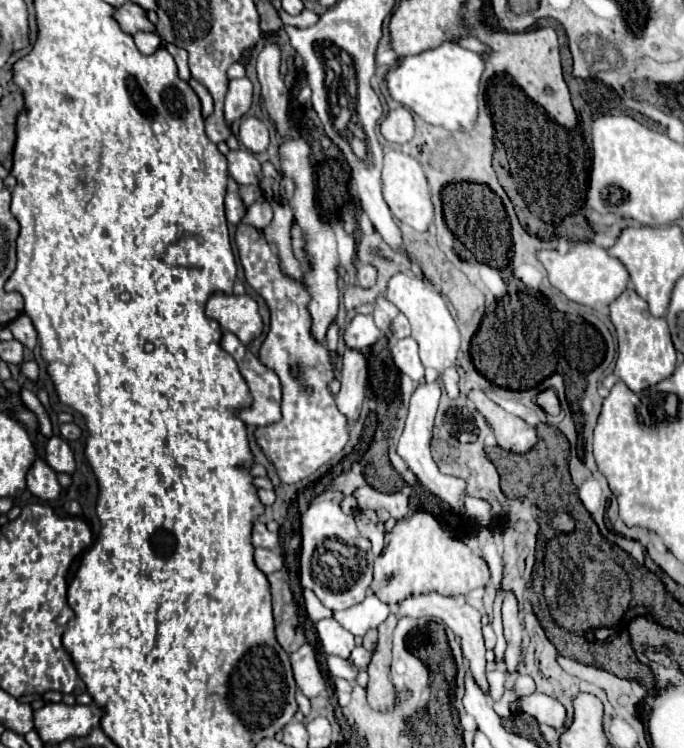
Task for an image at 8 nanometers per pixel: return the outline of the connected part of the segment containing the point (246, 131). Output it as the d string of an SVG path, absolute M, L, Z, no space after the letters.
M242 117L242 121L240 121L240 141L248 151L264 153L268 143L270 143L268 125L264 121L260 121L258 117Z

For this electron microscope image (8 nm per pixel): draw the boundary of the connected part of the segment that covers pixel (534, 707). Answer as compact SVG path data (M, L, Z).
M532 693L528 697L520 699L520 709L526 715L532 715L538 723L544 723L552 729L564 729L566 727L566 709L560 701L544 695L544 693Z

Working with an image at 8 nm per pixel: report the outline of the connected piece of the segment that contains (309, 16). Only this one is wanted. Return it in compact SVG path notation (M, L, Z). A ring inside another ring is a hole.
M306 8L301 12L301 14L296 16L287 14L283 9L278 10L277 14L283 24L291 25L301 29L308 28L316 24L320 18L320 16L314 11Z

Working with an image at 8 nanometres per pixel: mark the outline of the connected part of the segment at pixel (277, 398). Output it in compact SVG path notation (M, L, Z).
M224 333L222 337L222 349L228 351L238 367L242 377L248 383L248 389L254 397L254 403L250 409L240 411L240 417L252 425L252 427L266 427L266 425L274 425L282 419L280 413L280 403L282 403L282 389L280 389L280 381L278 375L264 367L258 357L254 357L232 333Z

